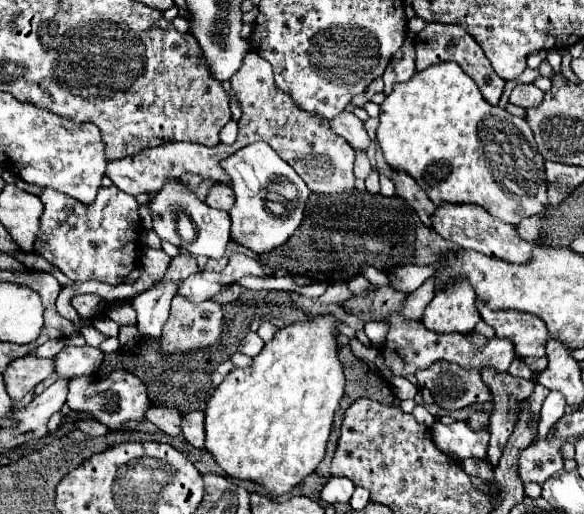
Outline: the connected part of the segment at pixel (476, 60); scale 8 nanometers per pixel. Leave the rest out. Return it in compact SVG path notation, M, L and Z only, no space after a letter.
M426 23L426 27L416 35L416 69L422 71L422 69L426 69L434 63L440 63L440 61L458 63L476 81L476 85L480 87L484 99L490 101L492 105L498 105L498 99L501 98L505 81L494 73L490 61L482 53L482 47L468 33L464 33L464 29L460 25Z

